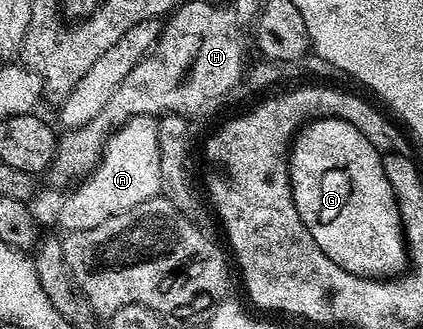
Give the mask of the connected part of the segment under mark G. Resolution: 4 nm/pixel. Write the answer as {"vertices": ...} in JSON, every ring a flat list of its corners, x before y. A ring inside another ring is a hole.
{"vertices":[[317,118,316,121,299,129,292,143,288,165,290,167,290,187,296,204,296,212,300,212,300,220,304,220,304,228,308,228,308,232,312,232,312,240,316,240,320,252,324,252,324,256,328,256,328,260,340,264,340,268,344,268,348,272,359,274,361,278,393,279,407,269,406,240,402,232,402,217,398,211,398,201,392,192,392,184,388,184,388,176,384,176,382,154,371,144,368,136,364,136,364,132,360,132,352,124,339,118]]}

